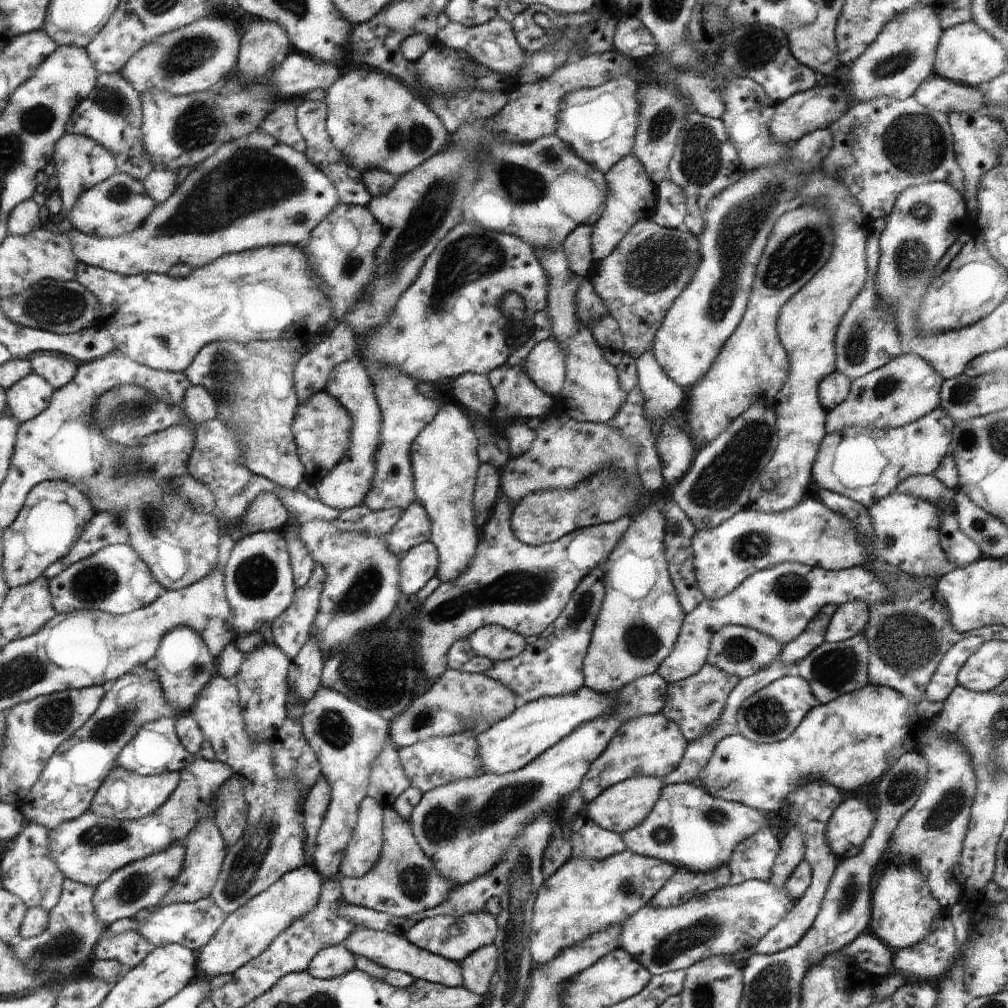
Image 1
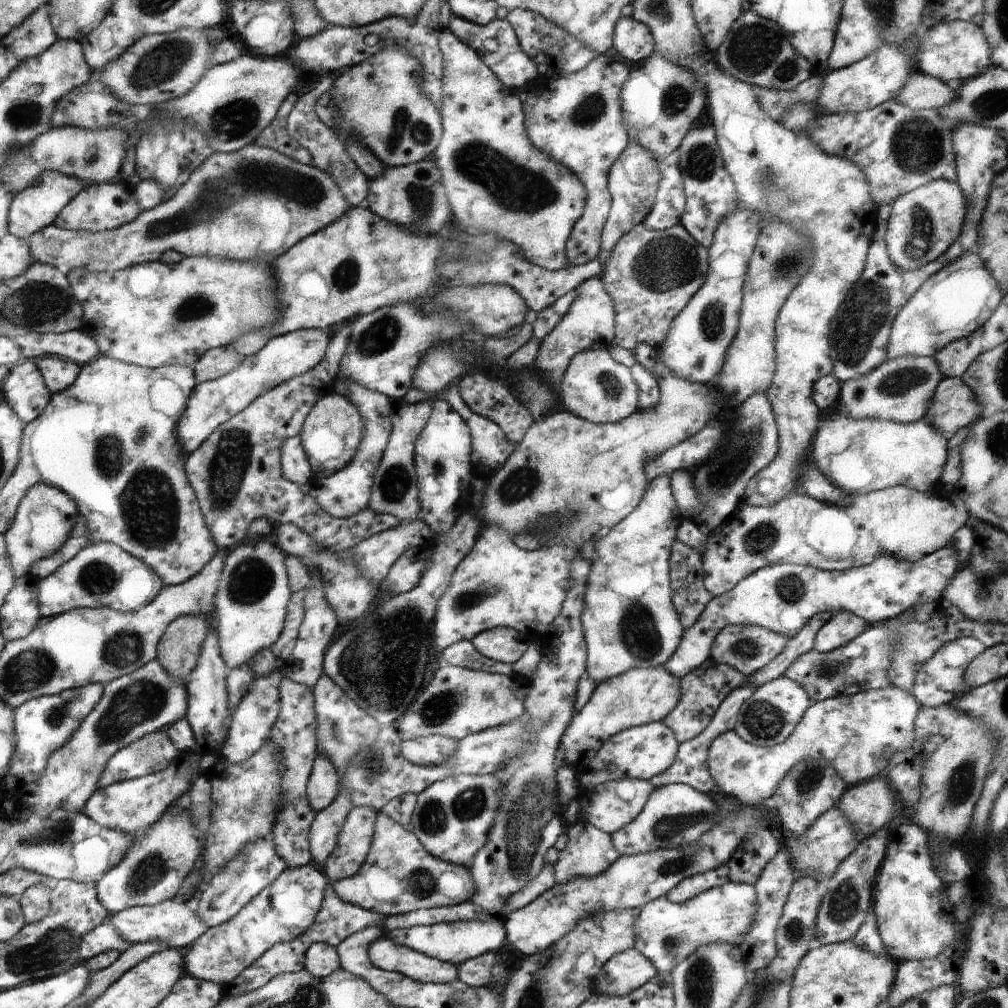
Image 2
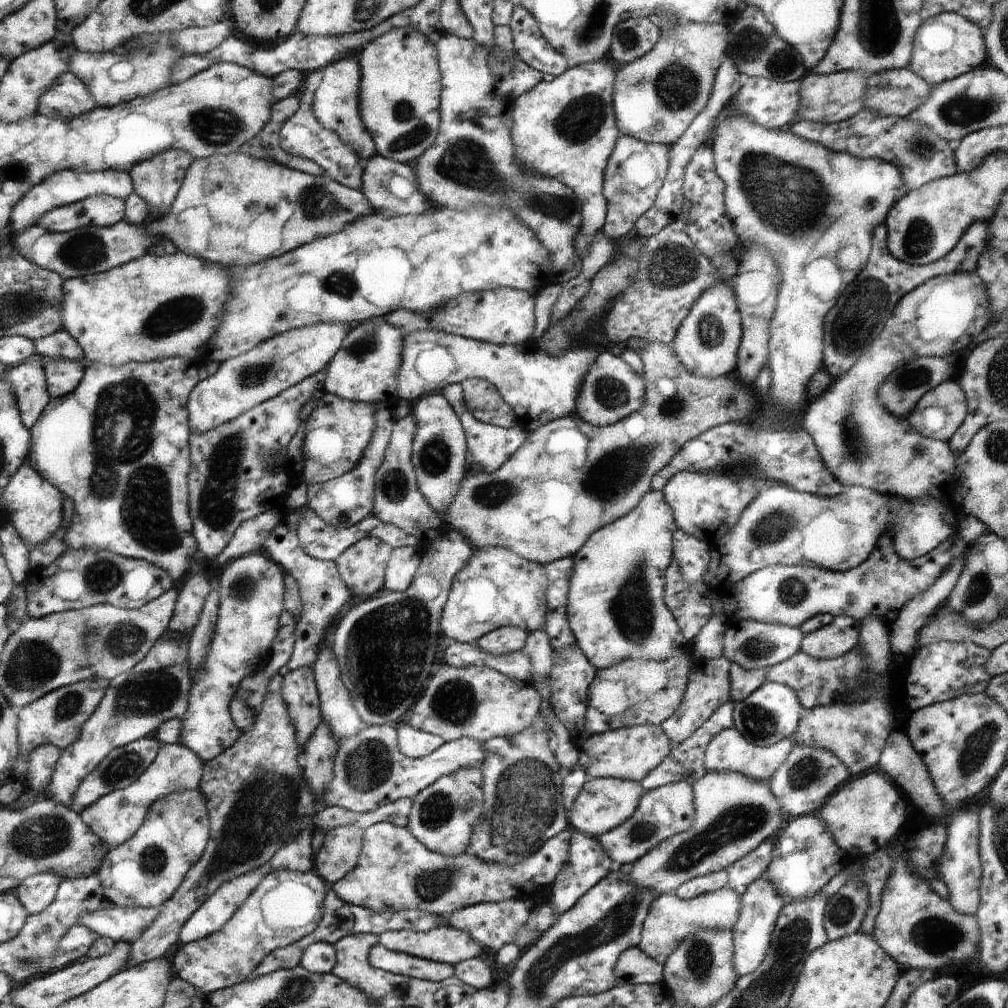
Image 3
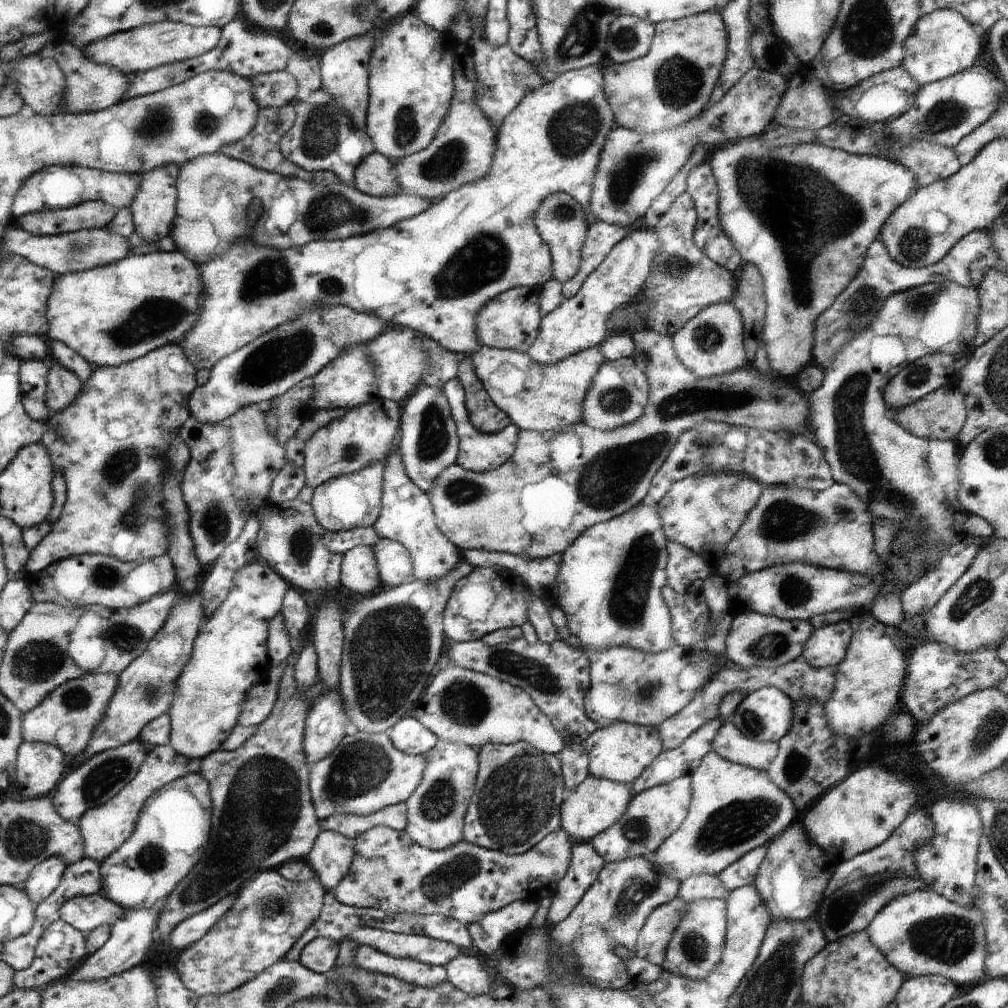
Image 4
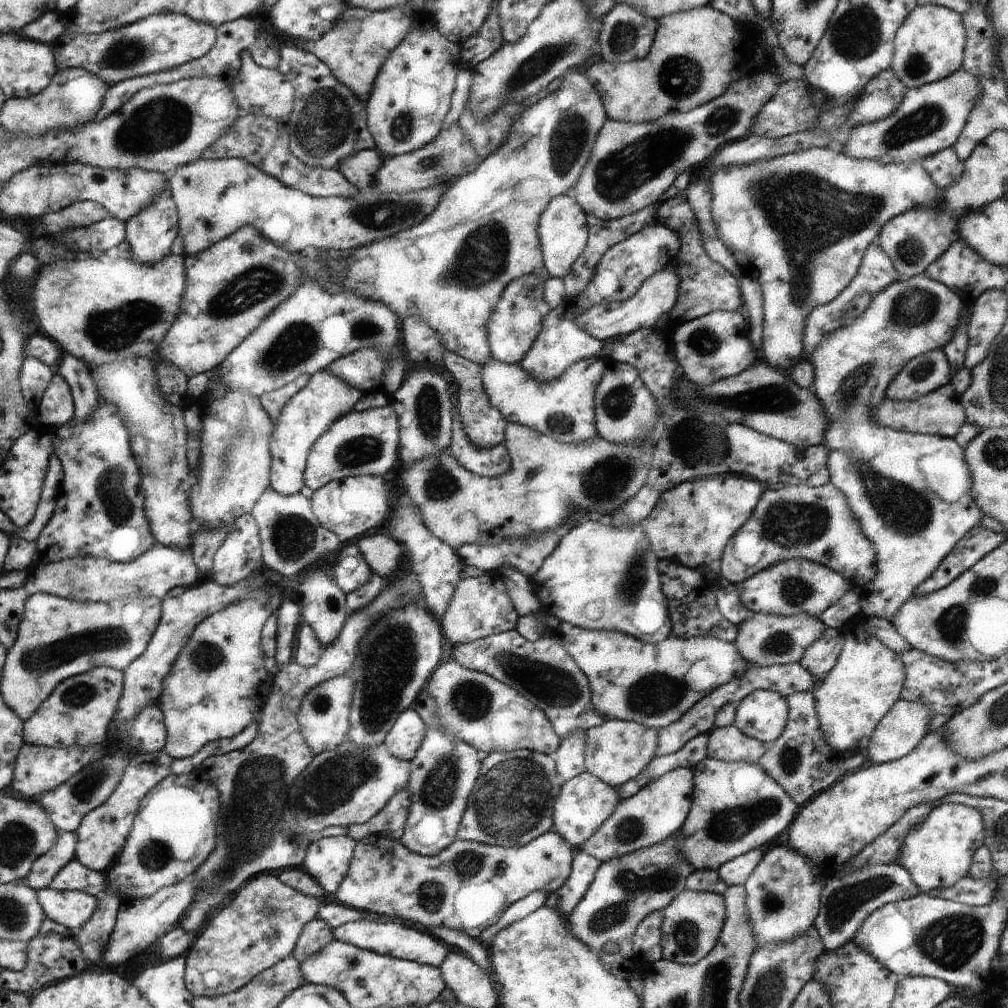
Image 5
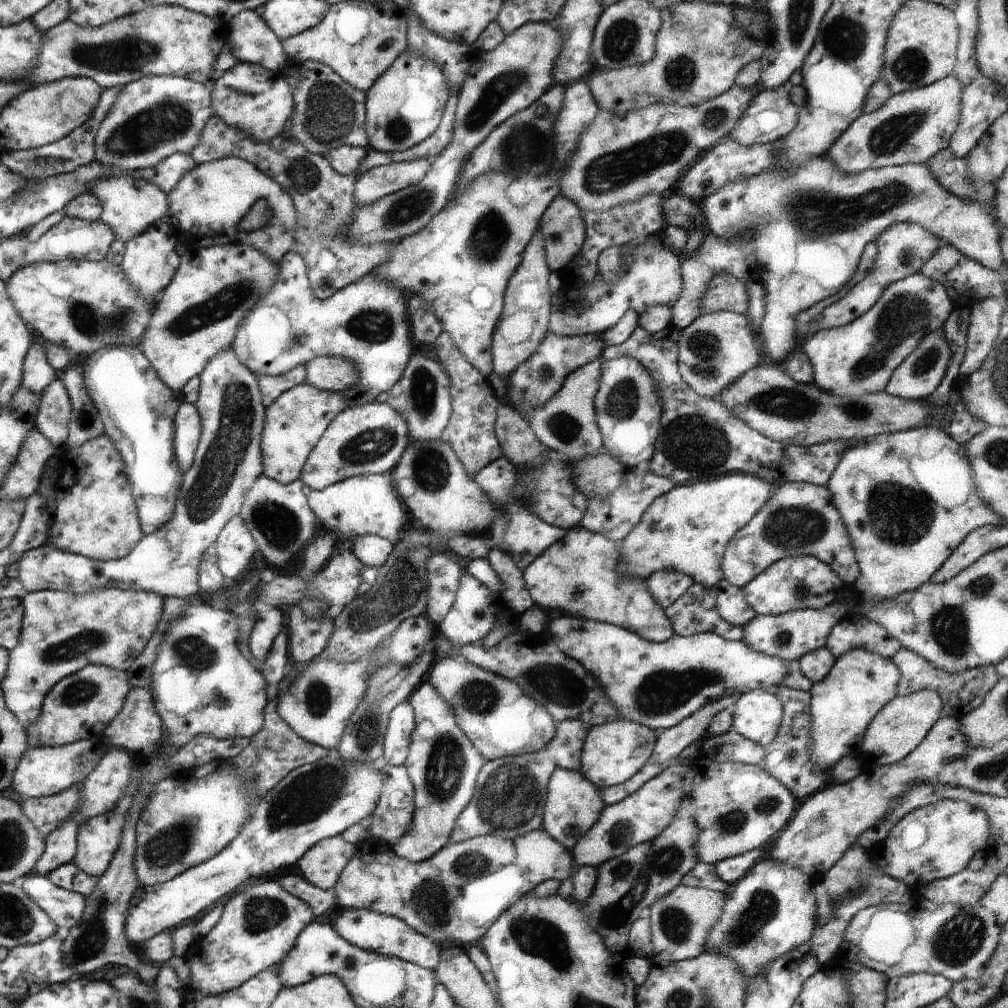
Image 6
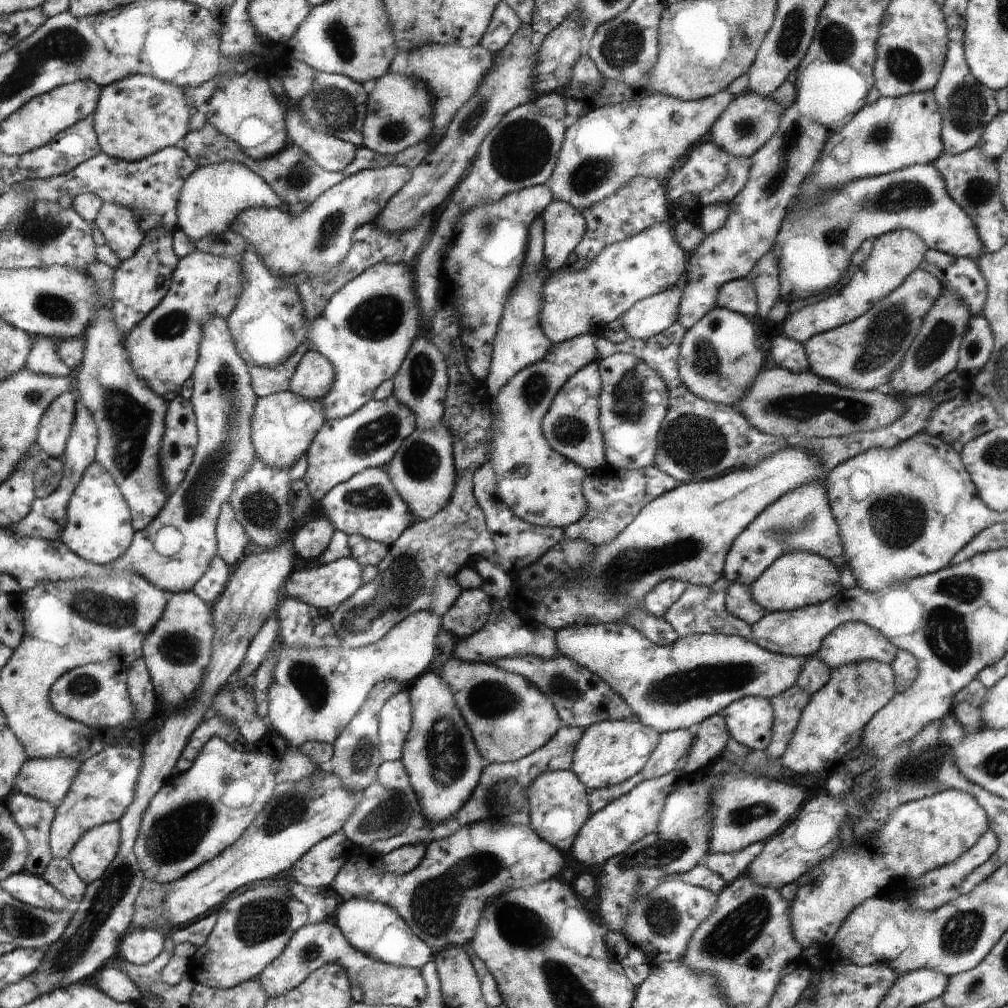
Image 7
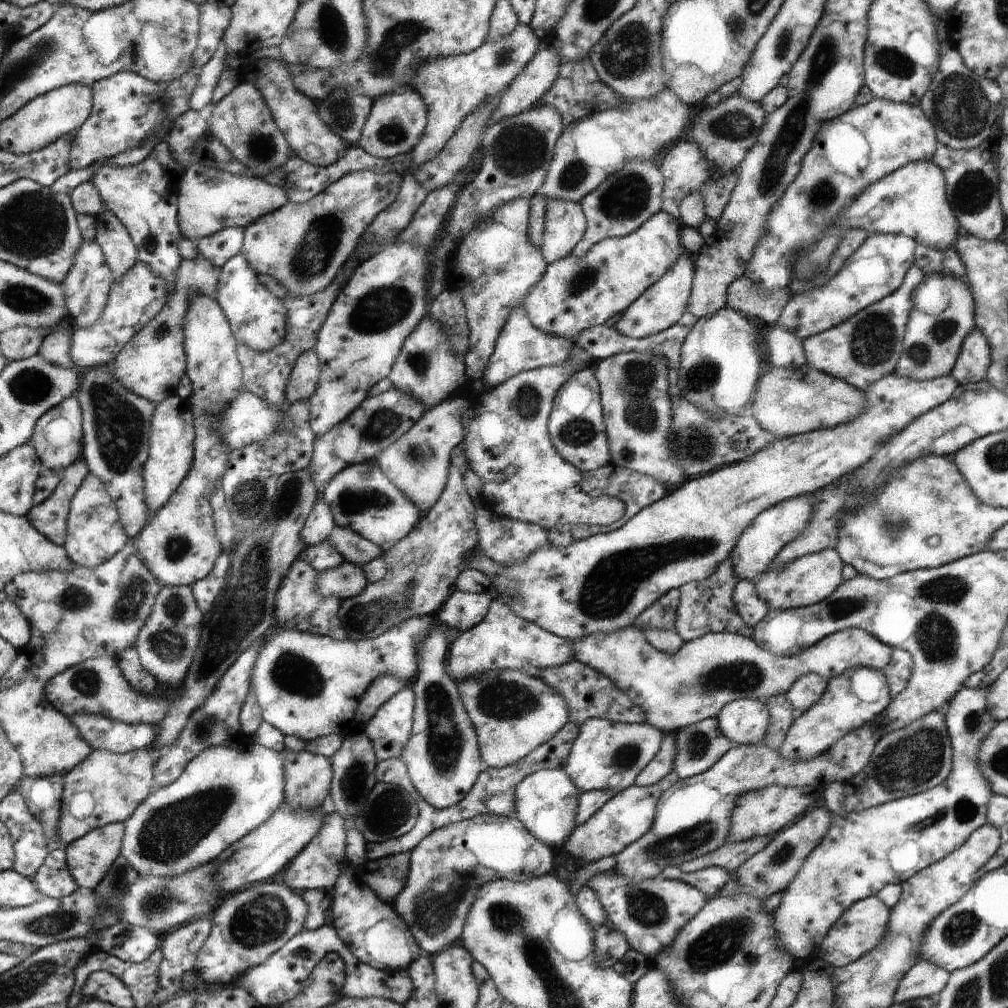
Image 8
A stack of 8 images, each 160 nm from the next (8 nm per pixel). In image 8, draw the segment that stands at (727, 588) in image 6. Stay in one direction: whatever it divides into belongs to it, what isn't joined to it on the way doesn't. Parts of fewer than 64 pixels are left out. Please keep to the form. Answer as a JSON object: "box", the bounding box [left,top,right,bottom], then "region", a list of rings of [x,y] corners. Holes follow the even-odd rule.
{"box":[733,579,770,629],"region":[[[739,579],[736,583],[733,603],[736,612],[752,629],[770,610],[767,602],[757,593],[755,583],[748,579]]]}

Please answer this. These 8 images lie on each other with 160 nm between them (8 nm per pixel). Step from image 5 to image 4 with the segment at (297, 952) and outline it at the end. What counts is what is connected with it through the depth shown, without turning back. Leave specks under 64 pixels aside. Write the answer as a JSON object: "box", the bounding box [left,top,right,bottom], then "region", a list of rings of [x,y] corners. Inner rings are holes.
{"box":[299,937,340,975],"region":[[[316,937],[304,945],[299,961],[311,971],[328,975],[338,964],[340,949],[339,941]]]}

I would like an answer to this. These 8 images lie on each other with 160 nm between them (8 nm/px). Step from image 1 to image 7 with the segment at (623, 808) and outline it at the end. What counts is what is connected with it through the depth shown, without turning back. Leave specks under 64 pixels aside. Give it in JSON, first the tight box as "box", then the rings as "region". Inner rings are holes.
{"box":[529,770,593,850],"region":[[[553,770],[542,773],[529,790],[529,801],[531,802],[529,825],[532,830],[560,850],[571,850],[579,830],[593,816],[590,791],[572,770]]]}

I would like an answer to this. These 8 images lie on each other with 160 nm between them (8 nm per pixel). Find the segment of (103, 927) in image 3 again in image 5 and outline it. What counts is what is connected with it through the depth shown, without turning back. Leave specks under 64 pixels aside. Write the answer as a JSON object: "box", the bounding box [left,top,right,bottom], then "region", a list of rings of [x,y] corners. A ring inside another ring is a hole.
{"box":[39,888,101,932],"region":[[[52,888],[39,891],[39,899],[48,917],[76,932],[95,916],[101,901],[96,895],[84,891]]]}

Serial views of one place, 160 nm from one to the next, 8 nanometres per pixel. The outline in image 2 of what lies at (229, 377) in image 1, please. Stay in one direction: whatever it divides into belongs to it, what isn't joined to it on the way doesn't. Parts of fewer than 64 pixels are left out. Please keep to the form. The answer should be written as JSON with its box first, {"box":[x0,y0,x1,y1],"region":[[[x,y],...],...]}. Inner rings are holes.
{"box":[192,345,310,485],"region":[[[232,345],[223,346],[208,350],[199,361],[194,363],[192,370],[195,371],[198,383],[213,381],[236,370],[245,358]],[[299,435],[288,437],[281,448],[281,466],[284,478],[297,485],[303,485],[310,478],[310,464],[304,454]]]}

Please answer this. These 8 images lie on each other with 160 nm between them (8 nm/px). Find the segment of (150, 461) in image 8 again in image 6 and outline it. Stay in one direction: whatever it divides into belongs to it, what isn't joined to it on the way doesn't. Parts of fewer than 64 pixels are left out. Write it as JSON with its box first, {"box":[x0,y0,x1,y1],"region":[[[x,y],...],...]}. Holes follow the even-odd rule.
{"box":[175,404,202,473],"region":[[[193,404],[180,406],[175,414],[176,446],[175,455],[181,471],[185,473],[192,466],[195,452],[202,440],[202,419]]]}

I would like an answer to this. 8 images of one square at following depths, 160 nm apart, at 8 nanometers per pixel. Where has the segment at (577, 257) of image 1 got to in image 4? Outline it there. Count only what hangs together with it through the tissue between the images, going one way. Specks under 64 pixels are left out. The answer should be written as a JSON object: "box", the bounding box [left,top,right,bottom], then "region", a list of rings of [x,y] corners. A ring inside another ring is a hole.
{"box":[178,66,616,370],"region":[[[587,66],[582,70],[569,70],[566,74],[561,74],[555,81],[544,83],[540,88],[528,92],[520,102],[518,108],[506,118],[502,128],[498,130],[495,142],[495,156],[492,159],[491,169],[482,180],[471,182],[462,186],[458,190],[448,193],[442,200],[433,201],[430,208],[426,209],[416,217],[407,218],[387,229],[376,229],[371,233],[359,234],[348,237],[344,240],[317,240],[311,241],[301,247],[290,247],[289,249],[277,249],[275,246],[264,246],[262,242],[256,244],[252,240],[246,240],[242,245],[234,245],[226,254],[216,255],[208,262],[198,264],[202,274],[203,285],[207,288],[206,298],[203,302],[199,320],[187,332],[187,336],[178,343],[183,347],[184,354],[195,365],[195,369],[211,370],[216,364],[229,354],[242,349],[249,342],[255,341],[260,335],[270,333],[271,330],[278,329],[285,322],[300,318],[308,311],[318,312],[322,307],[334,305],[344,305],[364,313],[372,313],[380,320],[389,322],[390,326],[399,329],[410,328],[424,336],[435,340],[443,349],[466,355],[474,353],[480,348],[480,344],[475,335],[475,316],[478,311],[495,296],[514,287],[538,287],[554,278],[554,263],[551,259],[551,249],[542,239],[538,227],[535,225],[535,213],[542,202],[552,193],[566,193],[575,198],[586,211],[588,224],[592,224],[597,219],[591,211],[591,194],[596,171],[599,167],[602,149],[606,142],[606,137],[610,129],[616,127],[614,111],[607,101],[606,89],[603,86],[603,71],[599,66]]]}

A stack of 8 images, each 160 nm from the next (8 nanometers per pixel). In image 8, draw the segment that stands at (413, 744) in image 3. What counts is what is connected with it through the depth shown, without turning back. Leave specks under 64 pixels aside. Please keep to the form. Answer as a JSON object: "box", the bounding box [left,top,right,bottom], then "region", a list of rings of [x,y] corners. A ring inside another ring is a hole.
{"box":[365,686,414,761],"region":[[[404,686],[390,700],[379,706],[366,725],[365,732],[374,743],[378,761],[402,756],[403,748],[411,735],[414,697],[411,687]]]}

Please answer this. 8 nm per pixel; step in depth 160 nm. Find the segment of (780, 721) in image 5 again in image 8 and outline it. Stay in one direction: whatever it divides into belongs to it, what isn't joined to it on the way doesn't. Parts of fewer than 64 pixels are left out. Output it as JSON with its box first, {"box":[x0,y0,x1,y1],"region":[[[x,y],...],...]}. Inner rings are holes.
{"box":[719,699,769,745],"region":[[[736,699],[719,713],[719,729],[737,745],[763,742],[769,723],[769,710],[761,699]]]}

